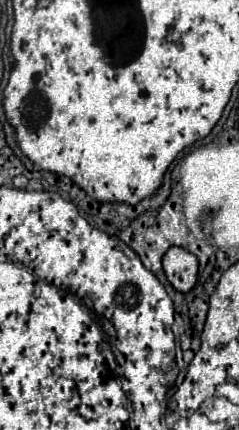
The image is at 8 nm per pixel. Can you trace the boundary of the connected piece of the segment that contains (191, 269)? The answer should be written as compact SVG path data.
M170 247L164 255L164 273L176 291L188 293L198 279L198 259L182 247Z

